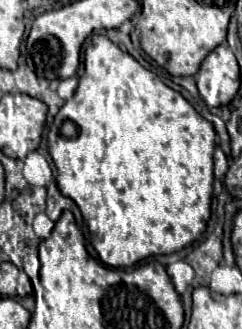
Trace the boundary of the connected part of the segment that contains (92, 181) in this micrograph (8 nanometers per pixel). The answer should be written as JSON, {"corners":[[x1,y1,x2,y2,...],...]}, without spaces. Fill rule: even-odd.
{"corners":[[94,35,92,41,86,45,84,51,84,75,80,77,78,89,74,93,74,97,70,101,66,101,62,105,62,109,56,113,54,123,50,125,48,131,48,153,56,165,56,183,62,195,70,197,82,211,82,217,90,229,90,237,92,237,92,245,100,257,100,261,104,265,110,267,132,267,138,261,152,257,152,255,168,255,174,253,186,245,190,245,192,241,196,241,202,231,206,229,206,221,211,215,212,202,212,181,214,181,214,127,210,121,206,121,202,115,196,113,196,109,174,89,170,89,168,85,164,85,158,75,154,75,152,71,144,69,130,53,124,53,118,45,114,45,106,35],[66,121,72,121,76,125,76,129,68,131,66,129]]}

